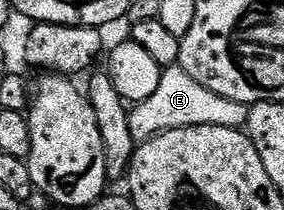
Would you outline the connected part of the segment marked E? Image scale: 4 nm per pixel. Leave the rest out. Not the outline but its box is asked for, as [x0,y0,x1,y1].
[130,67,249,143]

